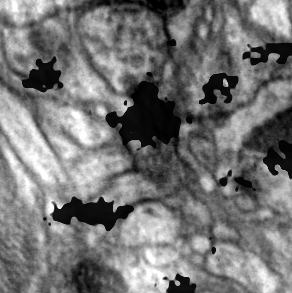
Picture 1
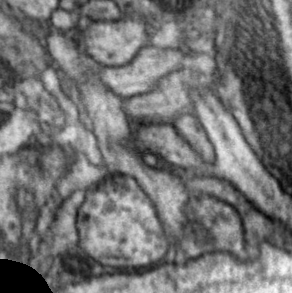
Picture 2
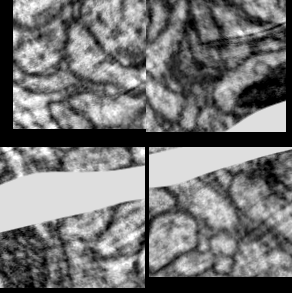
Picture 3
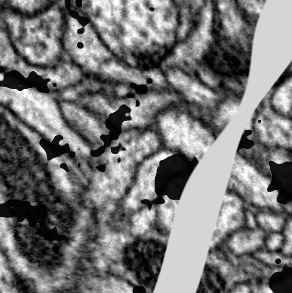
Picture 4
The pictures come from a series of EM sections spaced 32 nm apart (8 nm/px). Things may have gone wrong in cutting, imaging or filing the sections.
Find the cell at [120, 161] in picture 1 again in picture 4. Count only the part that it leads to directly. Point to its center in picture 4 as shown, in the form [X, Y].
[112, 181]

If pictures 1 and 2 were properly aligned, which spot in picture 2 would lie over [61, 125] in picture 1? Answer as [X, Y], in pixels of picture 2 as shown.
[190, 148]

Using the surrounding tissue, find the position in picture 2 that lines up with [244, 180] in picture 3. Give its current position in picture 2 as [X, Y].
[31, 72]

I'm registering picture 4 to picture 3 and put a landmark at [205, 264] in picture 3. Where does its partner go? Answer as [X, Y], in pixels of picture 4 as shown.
[256, 241]

